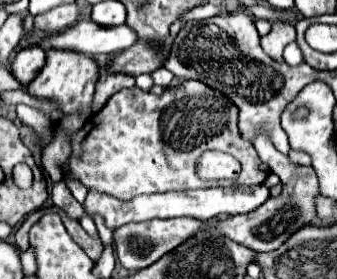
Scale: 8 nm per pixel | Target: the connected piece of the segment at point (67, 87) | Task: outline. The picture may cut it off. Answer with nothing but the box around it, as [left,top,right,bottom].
[27,54,99,114]

